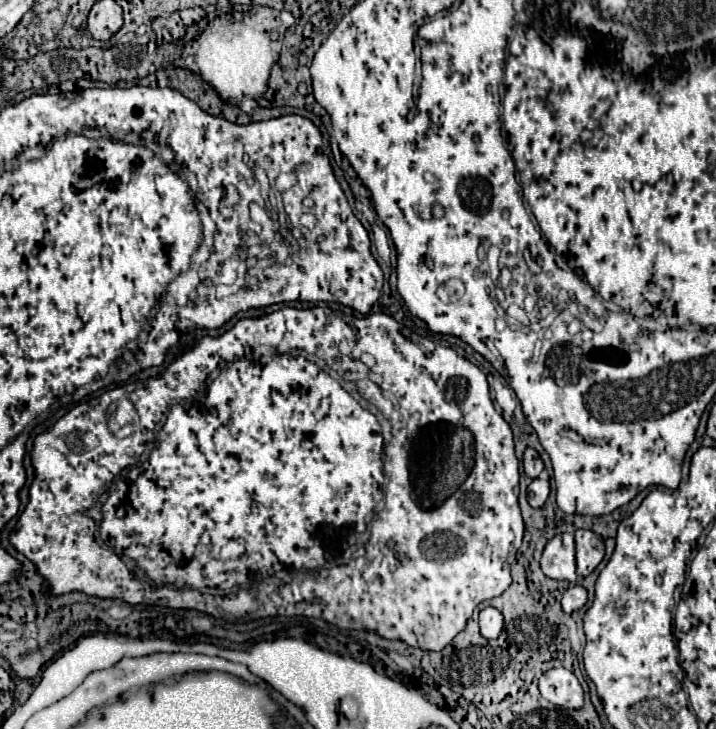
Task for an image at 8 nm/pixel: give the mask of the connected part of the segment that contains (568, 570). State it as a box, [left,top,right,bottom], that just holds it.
[542,534,576,584]

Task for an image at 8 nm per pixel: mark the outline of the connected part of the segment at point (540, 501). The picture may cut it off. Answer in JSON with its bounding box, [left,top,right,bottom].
[528,478,550,508]

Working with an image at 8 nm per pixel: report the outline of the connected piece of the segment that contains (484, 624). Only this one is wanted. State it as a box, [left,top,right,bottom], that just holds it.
[480,608,504,640]

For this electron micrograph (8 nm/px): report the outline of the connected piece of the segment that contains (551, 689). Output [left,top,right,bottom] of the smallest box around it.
[540,668,584,708]

